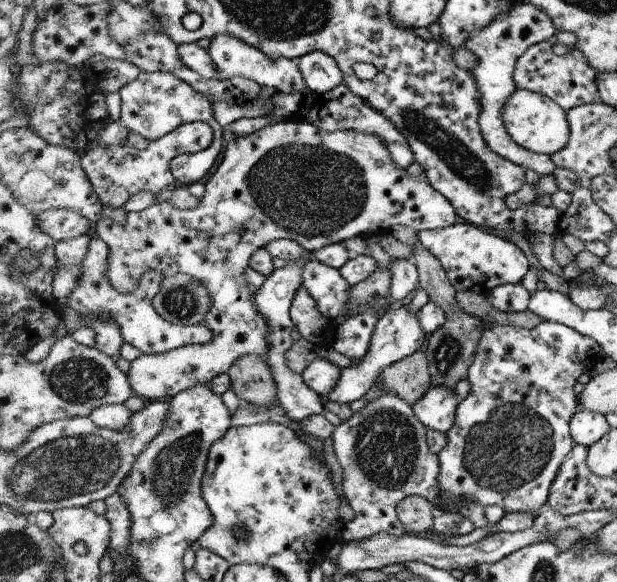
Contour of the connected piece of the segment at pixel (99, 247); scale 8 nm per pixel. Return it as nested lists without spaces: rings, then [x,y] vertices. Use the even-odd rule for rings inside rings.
[[[95,235],[90,245],[90,252],[84,261],[83,274],[74,274],[73,284],[75,293],[71,296],[68,304],[74,307],[82,316],[101,320],[114,320],[120,325],[122,334],[127,343],[141,349],[145,354],[162,354],[171,350],[179,349],[191,344],[205,345],[212,341],[214,333],[208,323],[195,324],[192,326],[180,326],[166,320],[157,311],[154,303],[155,295],[163,289],[164,271],[148,271],[139,282],[140,287],[136,292],[121,293],[110,278],[110,259],[112,247],[101,236]]]

